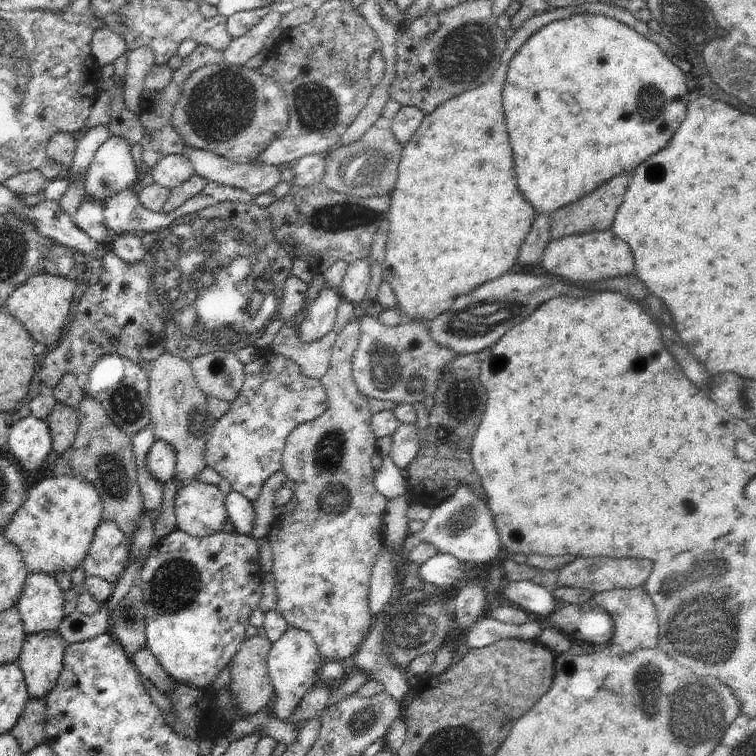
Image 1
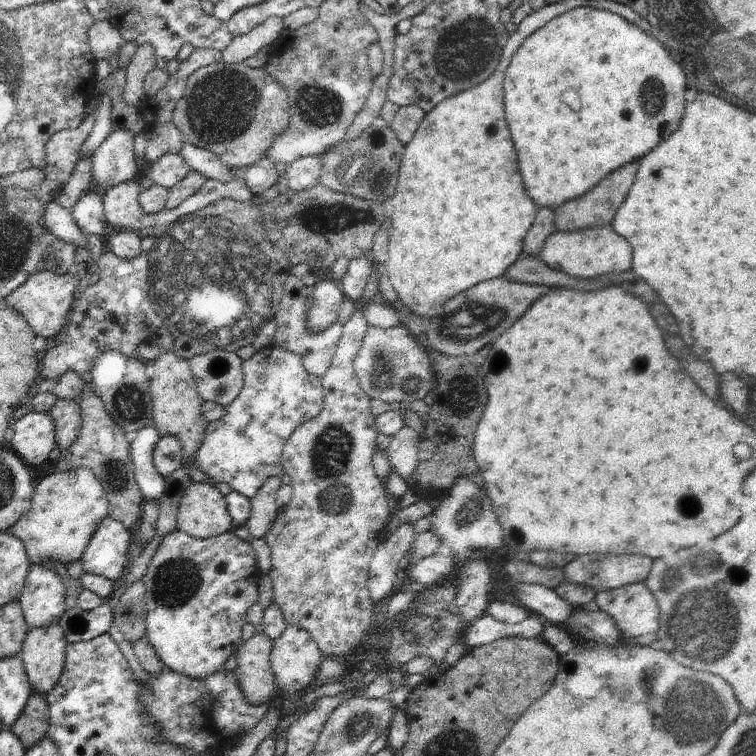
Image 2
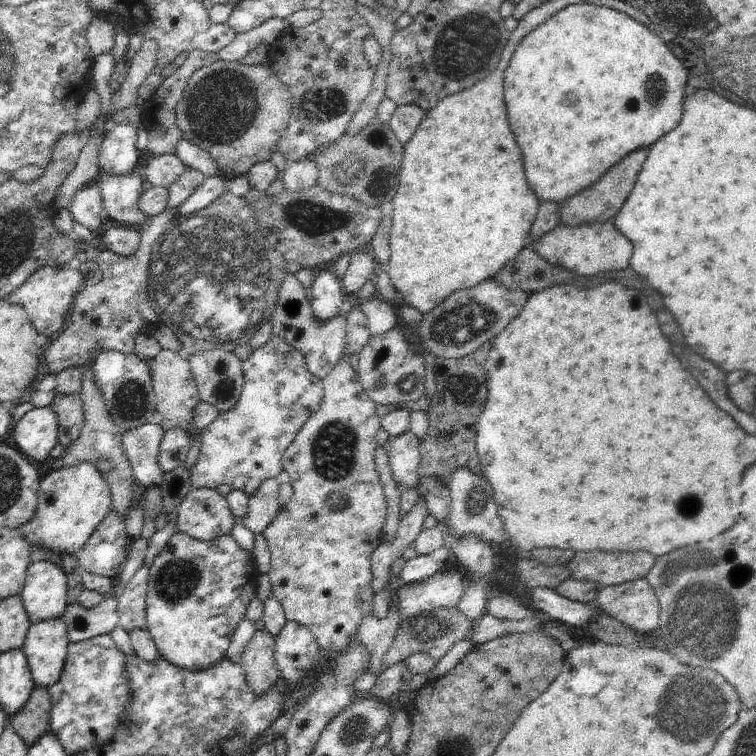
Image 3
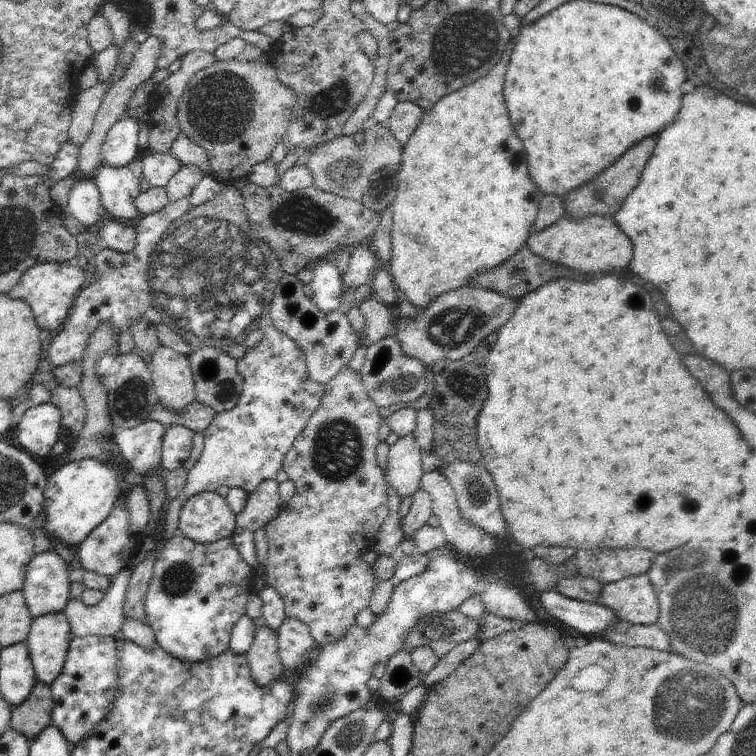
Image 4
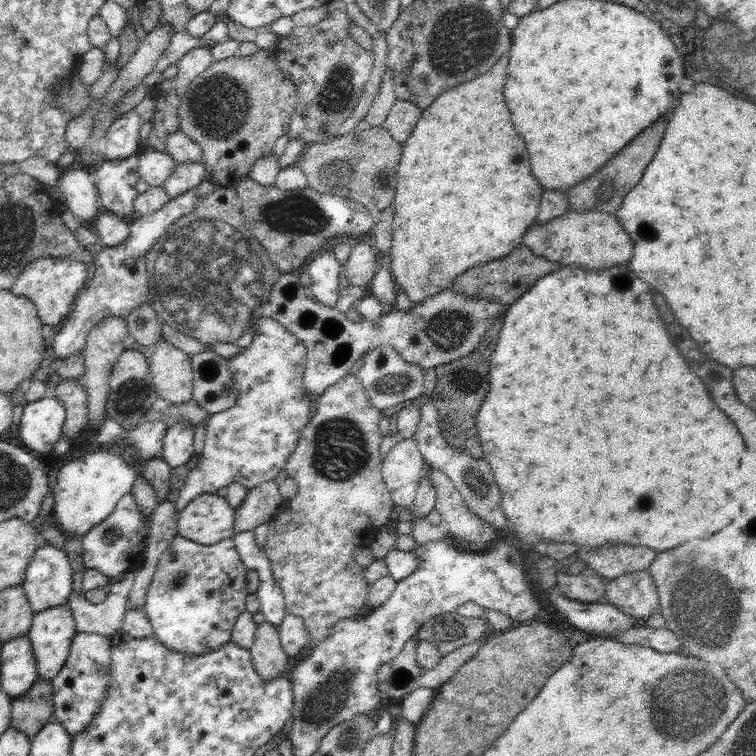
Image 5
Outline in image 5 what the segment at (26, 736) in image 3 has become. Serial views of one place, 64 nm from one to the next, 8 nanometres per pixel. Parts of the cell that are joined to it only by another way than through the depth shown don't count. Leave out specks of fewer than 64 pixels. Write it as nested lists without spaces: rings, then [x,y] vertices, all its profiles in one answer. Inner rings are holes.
[[[39,676],[24,696],[13,699],[11,726],[34,739],[53,718],[53,700],[52,682]]]

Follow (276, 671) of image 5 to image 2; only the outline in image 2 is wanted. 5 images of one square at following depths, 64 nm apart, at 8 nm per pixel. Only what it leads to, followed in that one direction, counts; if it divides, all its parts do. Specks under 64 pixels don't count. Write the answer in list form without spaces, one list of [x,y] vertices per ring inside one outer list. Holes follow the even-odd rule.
[[[258,632],[239,647],[236,669],[242,694],[248,704],[257,706],[269,702],[276,684],[270,668],[270,654],[274,641]]]

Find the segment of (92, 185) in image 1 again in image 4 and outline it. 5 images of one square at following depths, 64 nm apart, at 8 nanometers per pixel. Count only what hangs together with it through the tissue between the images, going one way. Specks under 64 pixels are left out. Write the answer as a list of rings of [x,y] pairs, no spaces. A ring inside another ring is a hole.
[[[125,115],[108,130],[101,147],[101,165],[122,168],[136,159],[139,125],[136,118]]]

